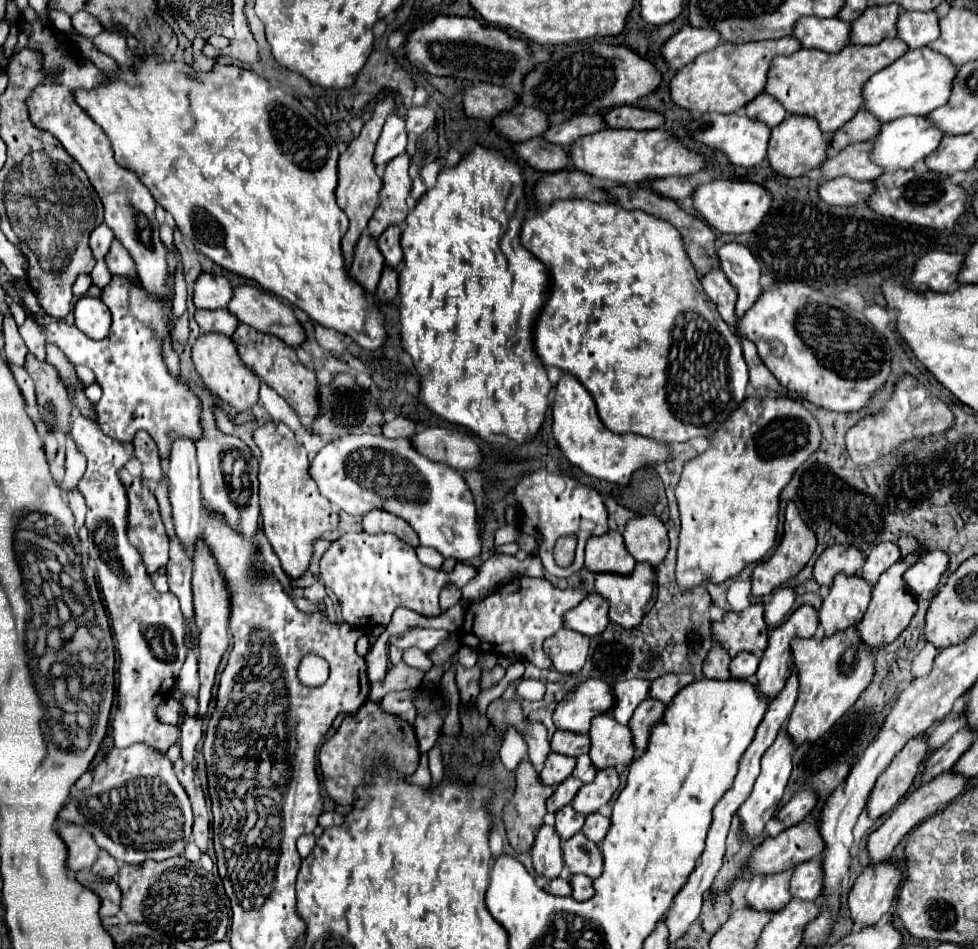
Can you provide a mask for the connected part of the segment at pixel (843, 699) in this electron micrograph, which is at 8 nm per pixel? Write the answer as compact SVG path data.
M846 628L836 632L830 638L808 638L808 640L792 640L794 662L800 672L800 688L798 700L792 710L792 716L786 724L786 732L792 736L794 744L814 742L820 738L830 726L858 700L860 692L866 690L876 672L876 652L870 652L856 628Z

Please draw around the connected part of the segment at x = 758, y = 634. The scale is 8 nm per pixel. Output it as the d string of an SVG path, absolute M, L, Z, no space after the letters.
M756 602L742 612L726 612L722 622L712 622L712 634L730 656L738 652L762 652L768 646L764 604Z

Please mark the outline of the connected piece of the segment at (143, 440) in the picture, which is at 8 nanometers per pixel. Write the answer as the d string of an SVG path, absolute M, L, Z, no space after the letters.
M142 430L136 432L132 444L134 444L134 456L142 464L142 478L148 478L148 480L152 480L156 484L160 484L160 482L168 484L166 472L160 466L158 448L156 448L154 440L150 438L150 434L148 432L142 432Z

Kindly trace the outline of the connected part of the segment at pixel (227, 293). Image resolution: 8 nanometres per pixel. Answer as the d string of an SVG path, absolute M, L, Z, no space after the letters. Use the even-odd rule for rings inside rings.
M202 272L194 282L194 294L192 300L196 308L226 308L226 304L232 298L232 284L224 276L214 276L208 272Z

